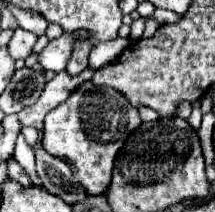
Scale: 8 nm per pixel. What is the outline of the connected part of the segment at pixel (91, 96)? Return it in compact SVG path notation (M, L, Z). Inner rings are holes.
M88 80L80 84L60 106L46 114L42 146L48 154L66 160L72 166L74 178L88 190L88 194L98 196L108 190L116 154L140 122L138 110L128 102L128 98L124 98L124 94L106 86L96 88L96 84Z

